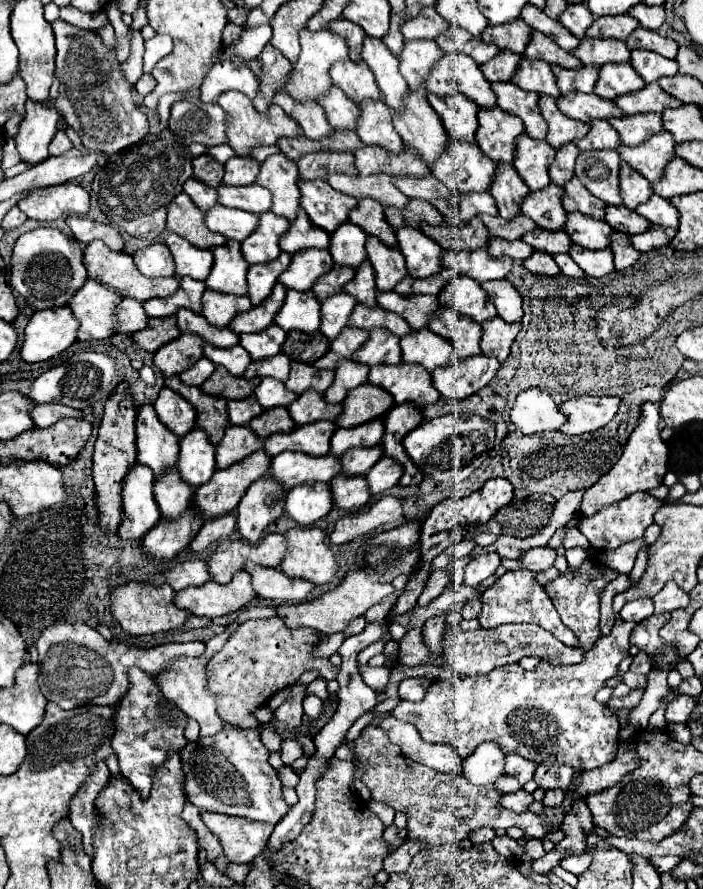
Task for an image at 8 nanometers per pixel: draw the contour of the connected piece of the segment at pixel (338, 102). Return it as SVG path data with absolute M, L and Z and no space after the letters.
M332 88L324 98L318 100L318 104L326 110L328 122L336 132L344 130L356 130L360 120L360 108L348 100L348 96L340 88Z

